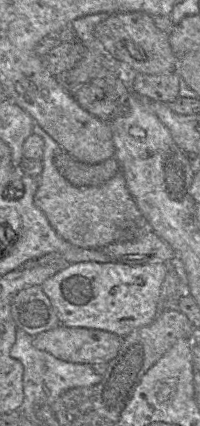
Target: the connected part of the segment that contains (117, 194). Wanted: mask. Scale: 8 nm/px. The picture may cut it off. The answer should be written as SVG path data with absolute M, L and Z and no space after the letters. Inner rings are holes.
M37 123L34 125L33 134L43 138L45 143L43 171L34 203L44 212L51 226L65 241L83 249L102 249L113 242L132 239L143 230L149 229L121 171L102 185L75 187L54 165L54 157L63 150L61 146Z

